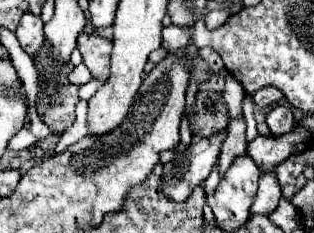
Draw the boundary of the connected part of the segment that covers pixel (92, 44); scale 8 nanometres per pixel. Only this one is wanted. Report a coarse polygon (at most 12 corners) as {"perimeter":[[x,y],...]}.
{"perimeter":[[80,34],[78,50],[94,78],[108,80],[112,42]]}

